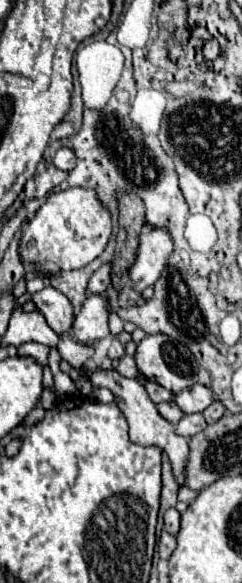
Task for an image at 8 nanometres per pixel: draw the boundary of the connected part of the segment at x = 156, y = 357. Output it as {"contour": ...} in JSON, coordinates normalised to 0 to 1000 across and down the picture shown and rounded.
{"contour":[[[665,571],[657,575],[607,575],[566,592],[558,619],[566,619],[574,636],[607,650],[674,660],[682,667],[698,667],[723,678],[740,678],[756,667],[781,667],[789,660],[814,657],[814,633],[822,633],[822,626],[814,626],[806,612],[798,612],[798,605],[756,588],[740,588],[731,581],[715,581],[698,575],[665,575]]]}

